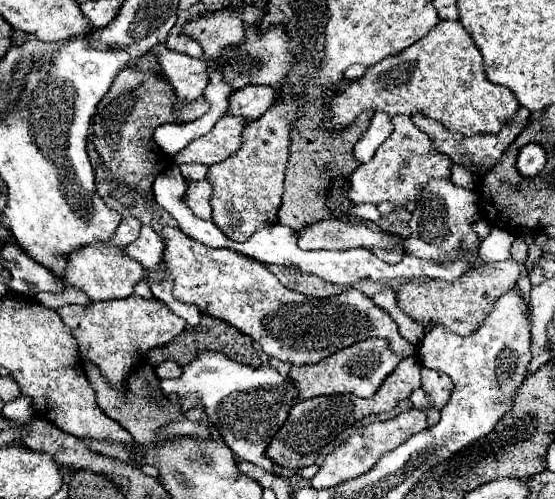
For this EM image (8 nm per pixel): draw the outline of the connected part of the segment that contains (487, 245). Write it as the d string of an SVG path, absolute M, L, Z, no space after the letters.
M478 220L474 224L474 232L484 238L480 244L480 258L483 262L498 262L511 258L512 232L494 226L490 232L488 222Z

